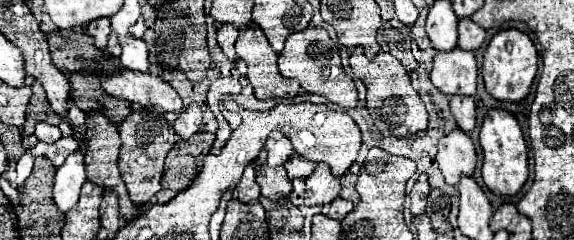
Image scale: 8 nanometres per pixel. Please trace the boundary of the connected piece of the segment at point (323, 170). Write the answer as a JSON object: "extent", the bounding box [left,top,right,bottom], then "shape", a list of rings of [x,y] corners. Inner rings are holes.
{"extent":[305,163,341,205],"shape":[[[319,163],[315,171],[307,177],[307,189],[305,189],[305,205],[325,205],[339,197],[341,183],[337,177],[331,175],[329,165]]]}

